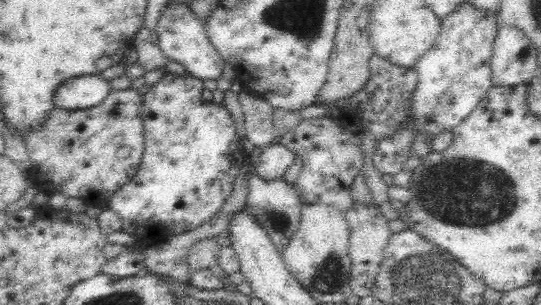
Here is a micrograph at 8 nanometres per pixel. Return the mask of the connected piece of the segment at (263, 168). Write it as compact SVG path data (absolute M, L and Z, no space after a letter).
M275 141L264 147L257 157L256 170L263 179L281 179L295 158L296 154L289 147Z

